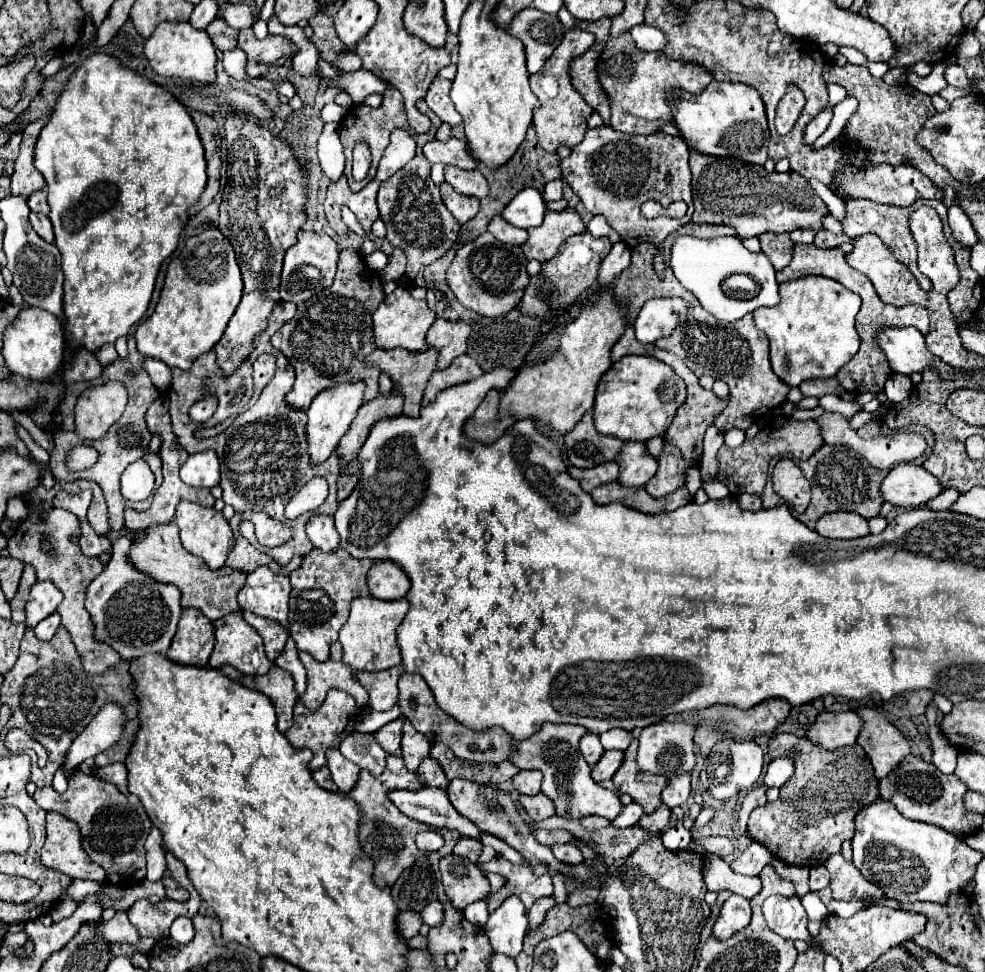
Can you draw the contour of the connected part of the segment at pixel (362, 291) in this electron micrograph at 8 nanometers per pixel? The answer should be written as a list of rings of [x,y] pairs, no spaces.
[[[341,251],[333,285],[317,297],[297,305],[295,317],[287,321],[271,339],[273,347],[277,347],[295,369],[295,383],[285,395],[287,405],[305,411],[325,389],[357,381],[365,383],[363,403],[379,395],[377,381],[381,371],[377,367],[365,367],[363,359],[377,349],[373,341],[371,315],[383,299],[385,293],[379,275],[363,263],[363,257],[357,251]]]

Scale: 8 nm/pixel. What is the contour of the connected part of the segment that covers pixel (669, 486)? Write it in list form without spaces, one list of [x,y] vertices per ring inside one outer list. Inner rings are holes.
[[[663,445],[663,453],[657,457],[659,469],[655,477],[645,485],[647,493],[653,497],[665,497],[673,493],[675,489],[685,485],[685,471],[691,467],[681,455],[681,451],[675,445]]]

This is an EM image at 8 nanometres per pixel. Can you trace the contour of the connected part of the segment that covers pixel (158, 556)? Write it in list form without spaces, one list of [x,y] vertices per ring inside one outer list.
[[[171,521],[169,525],[151,525],[147,529],[137,531],[133,537],[131,549],[127,553],[127,559],[131,561],[131,565],[137,571],[149,575],[151,579],[155,579],[159,583],[173,583],[175,587],[179,587],[183,609],[187,609],[187,607],[199,609],[211,621],[217,621],[229,613],[241,611],[239,603],[237,603],[237,593],[245,585],[245,575],[241,575],[239,571],[229,569],[229,567],[211,571],[205,565],[205,561],[201,561],[201,557],[189,555],[181,545],[179,529],[177,529],[175,521]]]

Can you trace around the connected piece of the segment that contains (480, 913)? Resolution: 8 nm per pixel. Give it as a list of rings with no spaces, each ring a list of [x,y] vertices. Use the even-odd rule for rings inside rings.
[[[477,901],[477,903],[473,903],[473,905],[469,905],[465,911],[463,911],[463,915],[465,915],[465,919],[469,921],[469,923],[473,923],[473,925],[477,925],[477,927],[483,927],[485,923],[487,923],[487,917],[489,917],[489,913],[487,913],[487,901]]]

